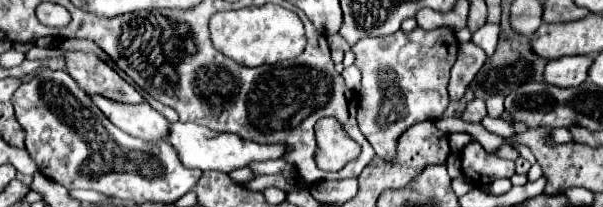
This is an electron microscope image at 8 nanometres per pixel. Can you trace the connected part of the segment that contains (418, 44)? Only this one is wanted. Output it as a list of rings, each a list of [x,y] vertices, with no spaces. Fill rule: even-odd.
[[[415,28],[411,32],[397,30],[389,36],[379,38],[361,38],[353,48],[355,54],[355,66],[361,70],[361,90],[359,90],[359,110],[357,110],[357,122],[363,136],[369,140],[369,144],[375,148],[379,158],[391,160],[395,156],[395,144],[397,136],[405,132],[409,126],[425,120],[437,120],[443,116],[443,112],[449,106],[449,72],[451,66],[457,60],[459,42],[455,38],[455,32],[451,28],[437,28],[437,30],[423,30]]]

